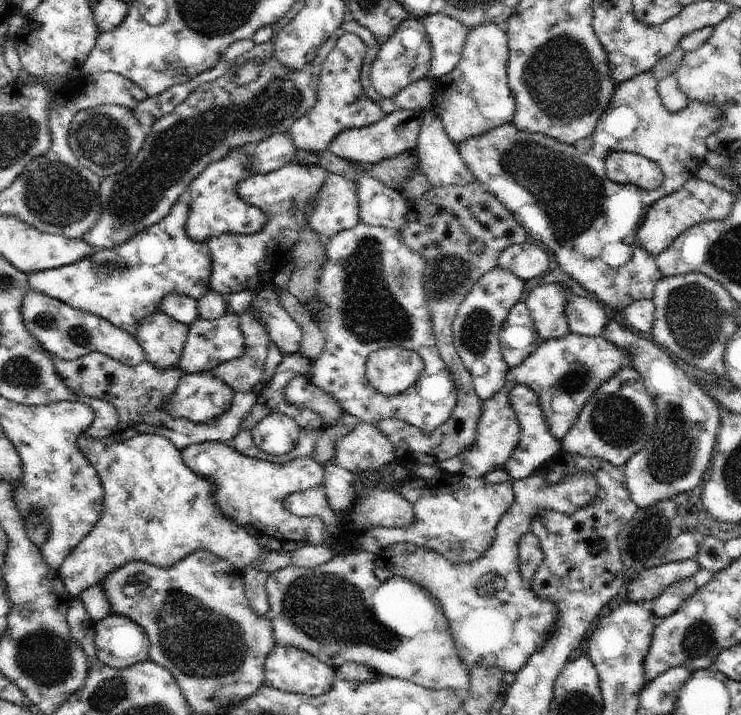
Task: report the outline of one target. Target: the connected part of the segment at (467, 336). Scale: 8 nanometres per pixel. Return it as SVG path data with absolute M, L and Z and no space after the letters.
M496 265L472 286L472 292L462 300L453 320L452 338L456 352L470 372L475 393L482 401L490 400L506 382L510 368L502 358L499 332L524 292L524 281Z

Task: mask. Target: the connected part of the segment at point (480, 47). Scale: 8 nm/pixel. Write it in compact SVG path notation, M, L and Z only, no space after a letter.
M481 24L470 29L458 66L432 82L431 110L440 117L452 142L460 144L492 128L512 123L516 114L515 98L508 86L508 54L505 26Z

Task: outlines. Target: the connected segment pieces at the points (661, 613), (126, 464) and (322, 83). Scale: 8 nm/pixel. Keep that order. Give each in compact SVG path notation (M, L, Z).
M694 577L678 584L671 584L649 604L649 607L654 616L657 616L657 620L670 616L680 608L684 600L696 592L697 588Z
M83 432L78 435L78 448L102 480L104 510L92 532L72 549L57 570L72 598L128 562L142 560L160 568L172 568L196 550L210 550L241 570L252 566L270 575L290 565L309 569L322 566L337 555L322 545L283 553L265 551L246 530L218 512L214 482L194 474L168 438L144 432L118 442L116 437L120 436L97 439Z
M343 34L321 65L321 75L316 88L316 104L310 112L299 118L289 133L294 146L314 154L322 154L342 130L366 128L386 116L386 112L366 95L359 76L366 56L366 45L357 34Z

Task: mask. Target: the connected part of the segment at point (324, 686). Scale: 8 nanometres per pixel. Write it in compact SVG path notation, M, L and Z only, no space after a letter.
M275 642L274 648L268 652L264 662L266 684L286 693L322 696L322 694L328 694L328 690L332 690L335 679L336 671L313 654L306 650L298 650L294 646L280 646L278 642Z

